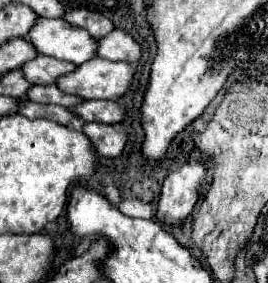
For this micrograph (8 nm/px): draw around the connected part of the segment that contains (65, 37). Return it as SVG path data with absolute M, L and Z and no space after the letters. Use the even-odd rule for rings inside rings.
M39 19L29 37L39 53L81 65L95 57L97 39L63 19Z

